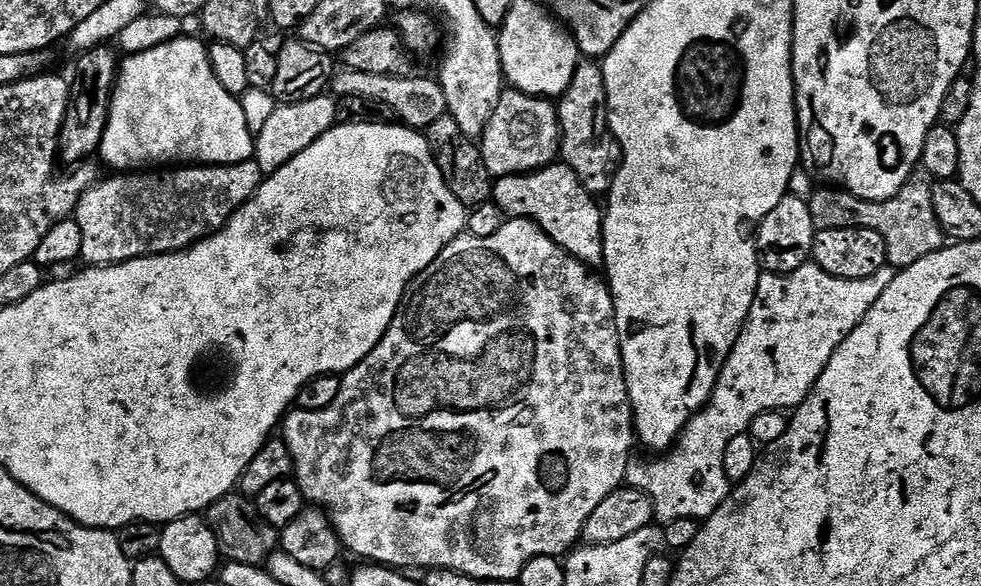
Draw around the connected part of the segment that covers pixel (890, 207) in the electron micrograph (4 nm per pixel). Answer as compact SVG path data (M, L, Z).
M914 174L894 198L863 200L839 186L820 186L807 197L810 218L814 218L818 230L865 228L882 234L888 247L888 264L893 269L903 270L945 247L946 237L934 214L933 187L933 181L927 175Z

